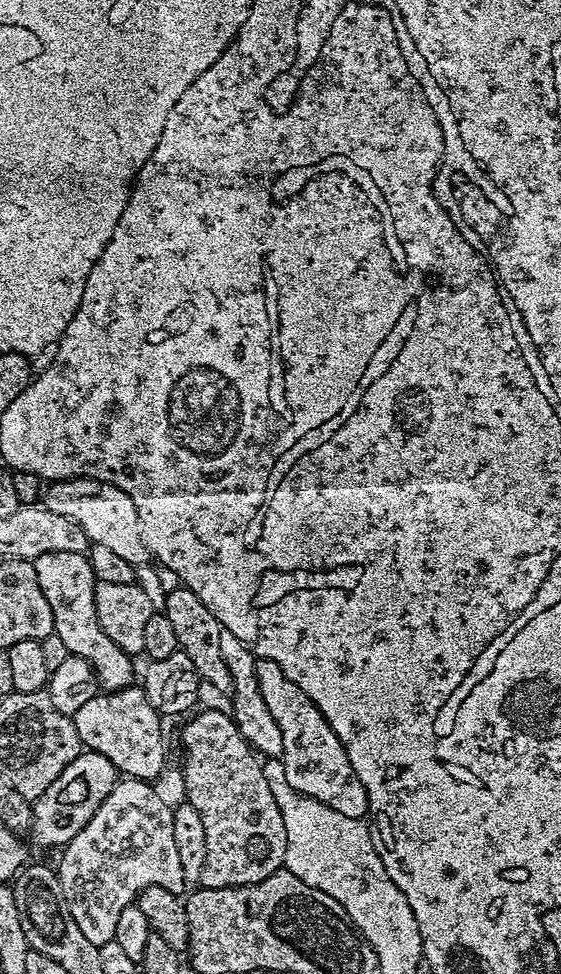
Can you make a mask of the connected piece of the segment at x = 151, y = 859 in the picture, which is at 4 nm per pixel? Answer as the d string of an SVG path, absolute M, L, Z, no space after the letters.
M117 780L86 826L59 853L58 875L66 906L70 906L70 914L78 930L82 930L84 937L94 942L96 948L115 940L118 914L122 914L122 910L130 906L146 886L162 886L162 890L171 892L185 891L182 862L178 862L178 850L174 843L173 805L167 804L152 787L147 780Z

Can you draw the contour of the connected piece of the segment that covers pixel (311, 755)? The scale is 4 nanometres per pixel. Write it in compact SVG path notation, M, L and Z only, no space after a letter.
M257 659L256 677L258 690L262 690L262 700L266 708L278 722L278 730L282 730L282 757L286 770L286 782L294 786L302 794L322 802L322 806L330 806L330 810L338 810L338 814L346 814L346 818L364 820L369 815L366 786L358 782L358 774L354 774L354 766L350 766L350 758L346 758L346 750L334 734L330 722L324 715L282 674L282 666L273 660Z

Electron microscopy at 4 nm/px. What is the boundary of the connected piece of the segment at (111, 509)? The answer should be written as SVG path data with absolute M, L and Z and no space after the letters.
M58 480L47 485L42 496L43 507L54 510L54 514L66 514L82 530L86 530L89 541L98 546L108 547L118 558L126 558L133 566L141 566L150 560L148 544L144 540L144 531L140 529L138 510L130 498L118 486L101 480Z

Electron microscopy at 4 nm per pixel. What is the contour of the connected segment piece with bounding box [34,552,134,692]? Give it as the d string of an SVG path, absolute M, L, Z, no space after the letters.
M55 552L42 554L34 561L36 573L42 586L42 594L46 594L46 602L50 602L50 614L54 614L54 635L62 638L69 656L86 658L96 672L96 683L105 692L117 692L119 688L129 687L132 680L133 657L128 656L110 638L106 638L106 630L100 628L98 614L94 610L94 590L96 589L96 575L90 566L87 555L82 552Z

